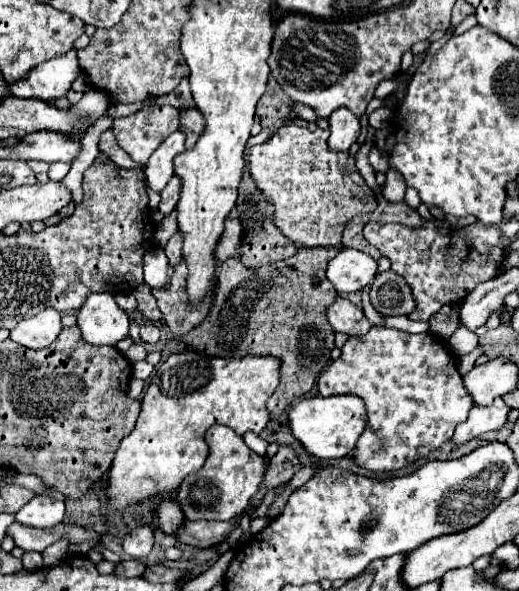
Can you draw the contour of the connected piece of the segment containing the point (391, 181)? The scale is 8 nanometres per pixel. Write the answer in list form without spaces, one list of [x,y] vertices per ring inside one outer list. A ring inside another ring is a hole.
[[[390,170],[386,172],[386,184],[382,188],[382,194],[388,202],[400,202],[404,200],[404,192],[406,192],[406,184],[404,184],[404,178],[396,172],[396,170]]]

